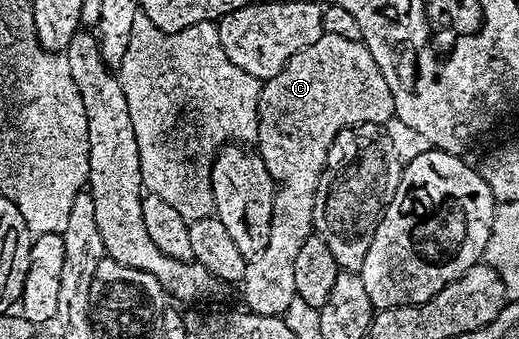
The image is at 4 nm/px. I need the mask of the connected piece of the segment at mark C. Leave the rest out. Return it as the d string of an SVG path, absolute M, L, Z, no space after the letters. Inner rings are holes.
M323 33L320 41L312 41L300 53L296 53L276 73L276 77L262 84L258 102L258 137L256 150L274 182L272 221L268 229L268 241L260 253L249 256L244 277L240 282L242 299L249 310L258 315L285 316L287 308L296 297L296 256L304 241L314 230L314 202L320 185L322 171L326 168L328 149L340 131L359 123L384 125L394 117L394 92L388 89L380 65L372 57L363 42L348 41L348 37L336 37Z

